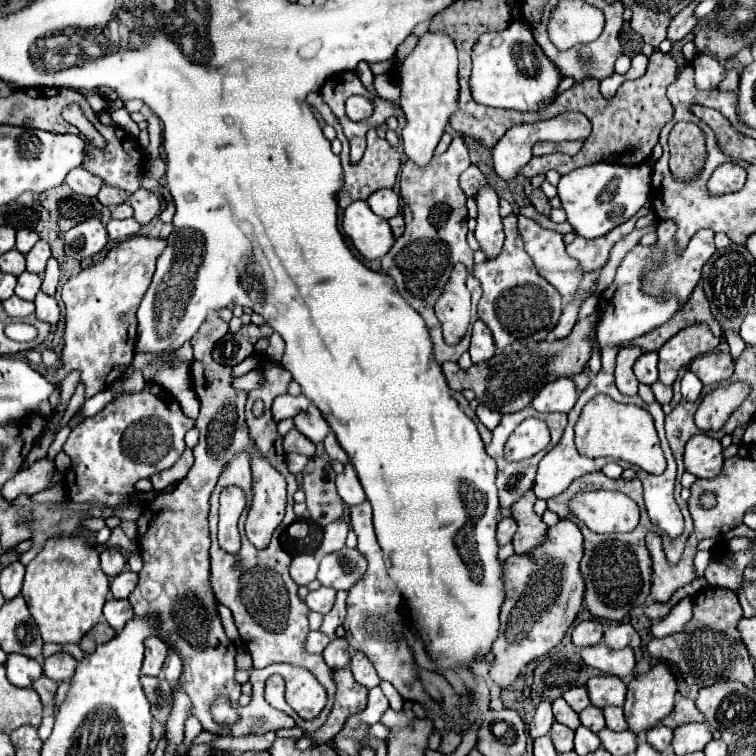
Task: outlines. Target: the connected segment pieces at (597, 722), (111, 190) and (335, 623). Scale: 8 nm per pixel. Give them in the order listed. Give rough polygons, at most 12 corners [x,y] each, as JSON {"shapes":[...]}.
{"shapes":[[[595,705],[579,713],[581,725],[599,733],[605,727],[603,711]],[[103,185],[97,199],[105,207],[127,201],[123,189]],[[337,591],[333,609],[323,617],[321,633],[335,637],[345,619],[345,591]]]}

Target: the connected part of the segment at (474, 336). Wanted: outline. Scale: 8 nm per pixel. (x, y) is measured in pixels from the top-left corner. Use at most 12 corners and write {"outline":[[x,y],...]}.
{"outline":[[479,319],[471,329],[471,361],[495,353],[491,331]]}

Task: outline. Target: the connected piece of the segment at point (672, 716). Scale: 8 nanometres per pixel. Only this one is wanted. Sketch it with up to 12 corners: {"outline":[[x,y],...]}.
{"outline":[[681,697],[661,723],[675,729],[691,721],[705,723],[705,715],[691,699]]}

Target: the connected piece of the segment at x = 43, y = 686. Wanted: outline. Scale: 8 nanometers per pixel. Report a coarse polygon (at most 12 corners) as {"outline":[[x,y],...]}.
{"outline":[[39,677],[31,687],[39,693],[43,705],[55,697],[57,683]]}

